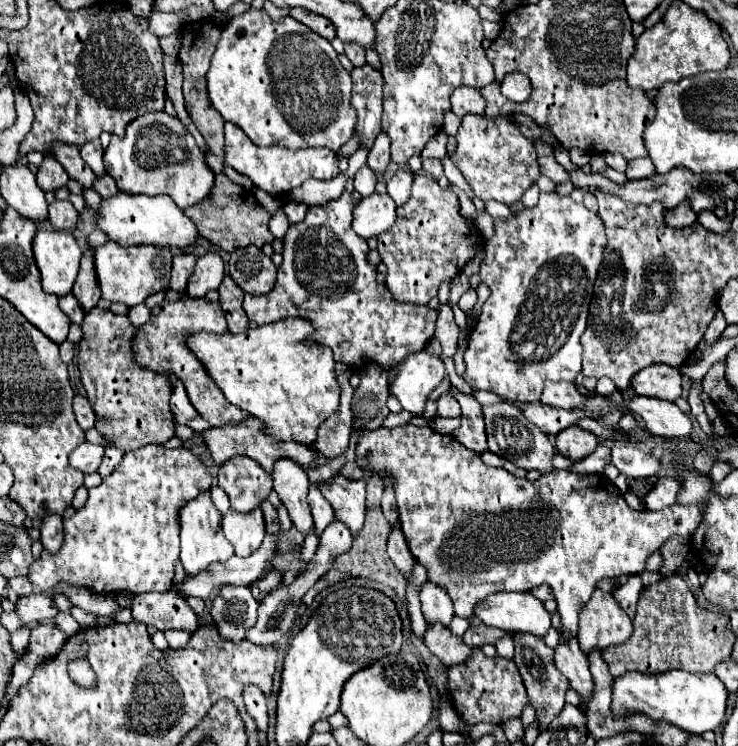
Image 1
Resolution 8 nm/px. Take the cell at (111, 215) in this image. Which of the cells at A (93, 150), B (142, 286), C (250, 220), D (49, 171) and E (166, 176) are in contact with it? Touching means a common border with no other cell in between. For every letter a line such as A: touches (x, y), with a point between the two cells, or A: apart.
A: apart
B: touches (143, 244)
C: touches (193, 222)
D: apart
E: touches (155, 195)

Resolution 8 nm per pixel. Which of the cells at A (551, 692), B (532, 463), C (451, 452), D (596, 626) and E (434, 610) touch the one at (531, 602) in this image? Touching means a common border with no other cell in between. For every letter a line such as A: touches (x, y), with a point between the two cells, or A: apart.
A: touches (527, 632)
B: apart
C: touches (496, 593)
D: apart
E: apart

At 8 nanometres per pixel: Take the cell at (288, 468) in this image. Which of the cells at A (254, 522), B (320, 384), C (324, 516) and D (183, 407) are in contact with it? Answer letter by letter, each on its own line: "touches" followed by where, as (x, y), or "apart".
A: apart
B: apart
C: touches (309, 505)
D: apart

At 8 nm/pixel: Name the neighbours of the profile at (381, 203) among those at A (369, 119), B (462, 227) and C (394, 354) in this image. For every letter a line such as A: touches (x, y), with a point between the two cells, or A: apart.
A: apart
B: touches (392, 225)
C: touches (352, 219)

